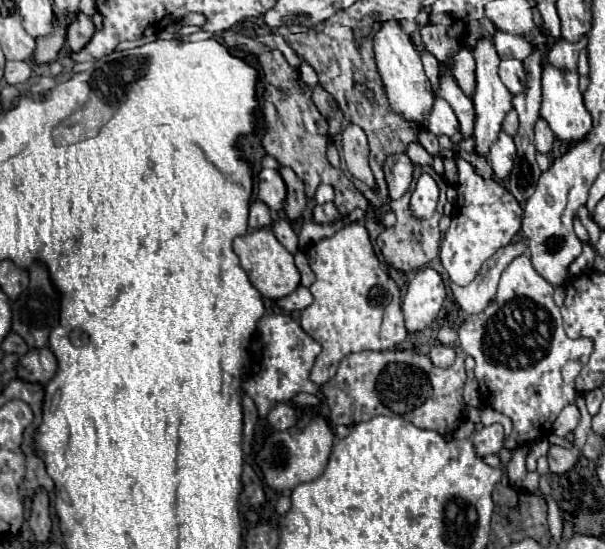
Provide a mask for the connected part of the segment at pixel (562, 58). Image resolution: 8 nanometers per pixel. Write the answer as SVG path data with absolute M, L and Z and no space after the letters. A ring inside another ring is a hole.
M581 37L577 43L569 43L565 39L559 39L551 51L547 53L547 61L563 71L577 71L577 57L587 47L587 37Z

